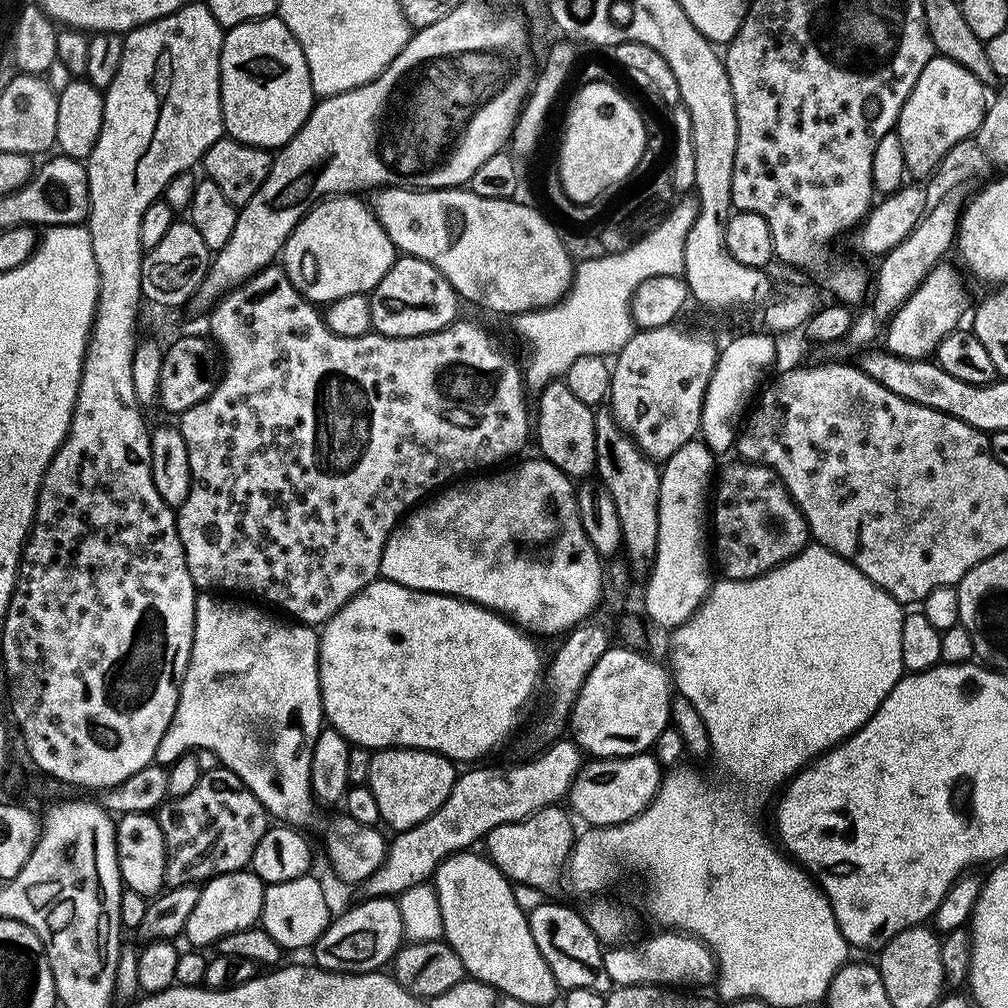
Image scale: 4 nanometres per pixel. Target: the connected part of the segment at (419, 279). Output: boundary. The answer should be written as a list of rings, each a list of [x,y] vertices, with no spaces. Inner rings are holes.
[[[397,255],[390,270],[378,282],[378,286],[370,293],[372,305],[372,328],[381,336],[421,336],[447,328],[457,319],[456,311],[462,306],[462,300],[452,288],[447,278],[430,262],[410,255]]]

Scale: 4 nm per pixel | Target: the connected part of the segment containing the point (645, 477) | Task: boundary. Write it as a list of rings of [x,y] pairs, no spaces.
[[[608,410],[596,412],[596,467],[594,472],[606,486],[606,490],[610,490],[610,498],[614,498],[614,507],[618,509],[618,522],[622,522],[622,534],[624,535],[622,546],[626,552],[628,550],[626,563],[629,569],[631,569],[637,577],[647,577],[656,561],[658,534],[662,527],[658,522],[660,468],[645,456],[643,450],[633,442],[632,437],[621,428],[620,423],[613,418],[611,411]]]

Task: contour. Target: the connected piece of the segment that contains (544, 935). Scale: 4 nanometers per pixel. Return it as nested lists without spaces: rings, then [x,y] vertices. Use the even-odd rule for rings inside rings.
[[[541,902],[537,908],[527,913],[530,933],[542,952],[542,957],[550,966],[557,985],[561,989],[585,988],[601,994],[613,987],[610,974],[606,974],[602,941],[590,930],[579,911],[567,908],[564,904]]]

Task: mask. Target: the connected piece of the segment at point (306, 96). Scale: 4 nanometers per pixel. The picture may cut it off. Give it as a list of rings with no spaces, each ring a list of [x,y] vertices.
[[[275,15],[263,16],[260,20],[242,22],[238,26],[225,31],[224,45],[220,55],[220,105],[222,106],[224,130],[231,139],[241,140],[243,144],[253,144],[255,148],[279,150],[284,147],[286,142],[290,142],[290,138],[294,138],[294,134],[298,134],[300,127],[308,121],[308,115],[312,112],[313,103],[314,93],[310,82],[310,70],[306,66],[306,54],[302,54],[302,46],[296,41],[294,34],[290,34],[287,26]]]

